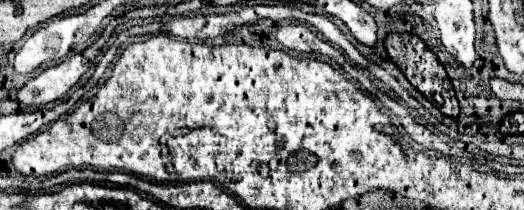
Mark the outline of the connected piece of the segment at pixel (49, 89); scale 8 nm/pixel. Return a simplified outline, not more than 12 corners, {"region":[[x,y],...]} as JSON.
{"region":[[84,55],[48,67],[18,91],[22,105],[58,101],[90,65]]}

